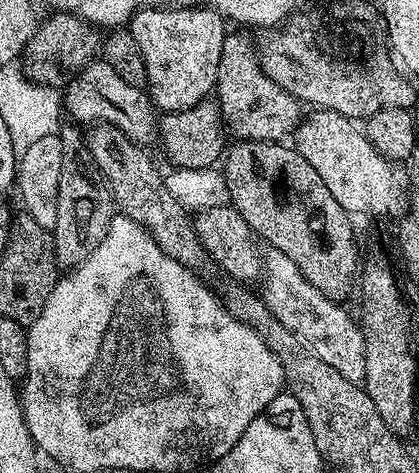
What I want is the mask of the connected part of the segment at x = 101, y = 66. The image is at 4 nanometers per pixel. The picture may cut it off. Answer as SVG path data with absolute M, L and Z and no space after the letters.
M104 60L88 62L76 76L65 83L63 87L63 110L69 114L74 123L104 124L113 126L119 132L123 132L132 142L142 148L158 141L157 123L159 111L150 101L146 91L135 84L127 84L111 64Z

